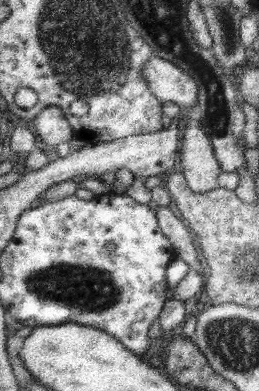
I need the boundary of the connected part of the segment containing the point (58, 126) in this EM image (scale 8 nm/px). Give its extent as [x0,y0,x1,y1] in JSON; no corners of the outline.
[30,106,73,146]

